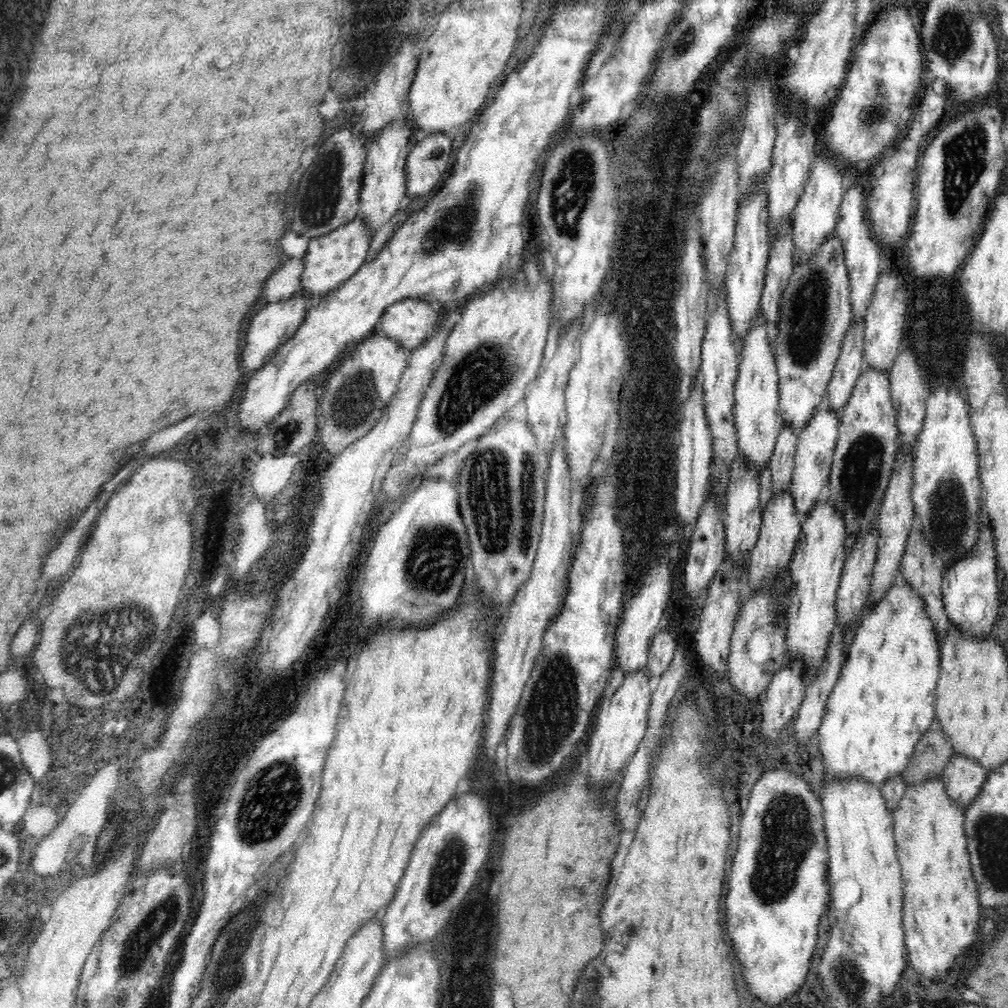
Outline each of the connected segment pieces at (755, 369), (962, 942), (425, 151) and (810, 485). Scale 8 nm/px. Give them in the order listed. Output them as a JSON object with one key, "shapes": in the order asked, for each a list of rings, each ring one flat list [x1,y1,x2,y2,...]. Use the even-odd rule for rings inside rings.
{"shapes":[[[760,313,752,322,752,331,744,334,743,345,739,348,738,374,734,387,733,413,738,434,737,446,758,473,773,455,780,429,785,423,779,409,779,376,766,328,766,319]],[[934,778,916,786,907,786,906,794,891,814,896,853,904,879,902,921,908,962,916,968,916,972,936,982,948,978,948,970,970,950,978,934,980,901,967,850,964,813,963,806,949,798,944,781]],[[436,132,412,146,406,159,407,192,411,200,436,190,448,170,453,135]],[[828,392,822,397,822,402,816,407,812,418,801,430,795,454,794,472,788,490,794,497,794,505,798,516,805,519,809,510,827,493,829,476,837,441,839,438,839,420,836,413,830,409]]]}

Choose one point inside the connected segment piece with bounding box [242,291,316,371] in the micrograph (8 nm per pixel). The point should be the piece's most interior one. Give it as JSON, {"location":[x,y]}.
{"location":[270,328]}

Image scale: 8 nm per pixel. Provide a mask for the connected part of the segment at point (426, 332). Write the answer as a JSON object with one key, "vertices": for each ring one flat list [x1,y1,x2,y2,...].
{"vertices":[[406,299,392,304,384,312,378,332,412,350,436,331,440,321,441,314,436,313,428,302]]}

